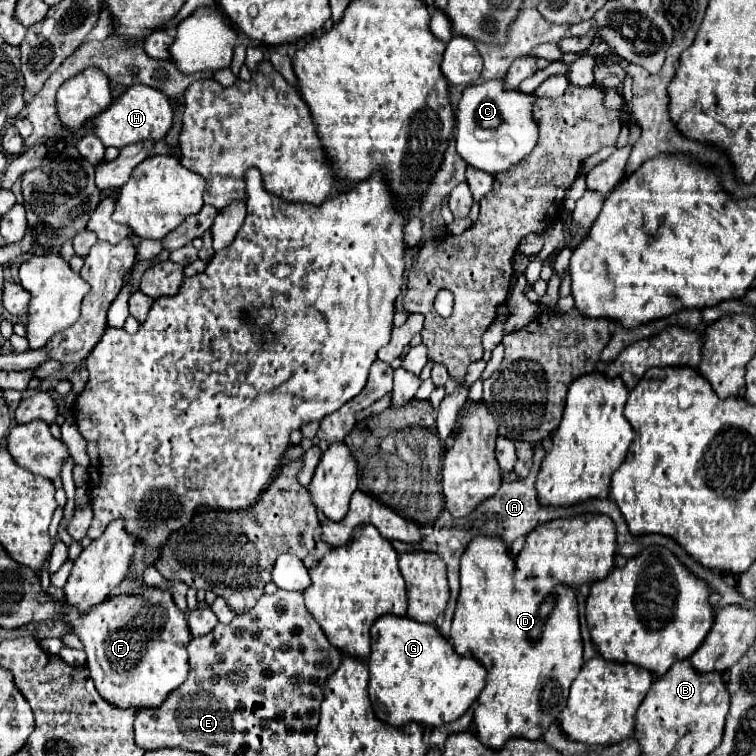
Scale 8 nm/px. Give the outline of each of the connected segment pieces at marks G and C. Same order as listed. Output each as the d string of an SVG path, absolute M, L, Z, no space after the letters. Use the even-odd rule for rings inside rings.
M385 614L371 626L368 694L379 720L401 726L417 720L423 726L443 726L457 720L485 686L487 670L471 654L457 654L435 624Z
M489 80L483 84L467 86L457 104L457 152L459 156L475 168L489 174L505 172L513 164L521 162L533 148L539 136L537 120L533 118L535 94L525 94L521 90L507 90L505 80Z

